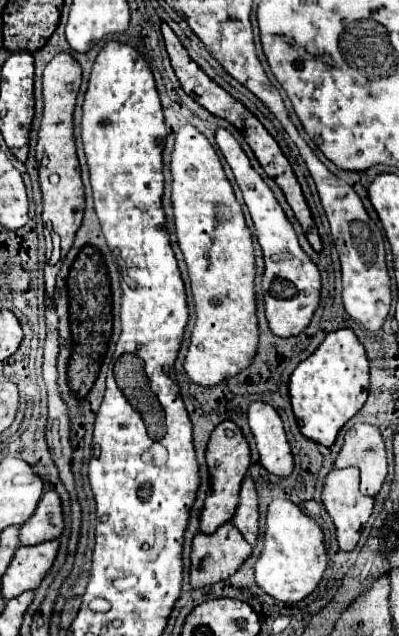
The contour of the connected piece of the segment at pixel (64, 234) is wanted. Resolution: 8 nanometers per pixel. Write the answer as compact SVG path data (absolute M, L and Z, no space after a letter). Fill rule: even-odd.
M59 53L43 71L43 117L37 139L37 161L39 161L39 185L43 195L43 229L47 241L47 255L51 255L51 233L61 237L61 259L73 245L75 233L83 219L85 193L81 183L81 169L75 155L73 143L73 109L75 97L81 85L81 67L69 53ZM47 155L47 163L41 163Z

